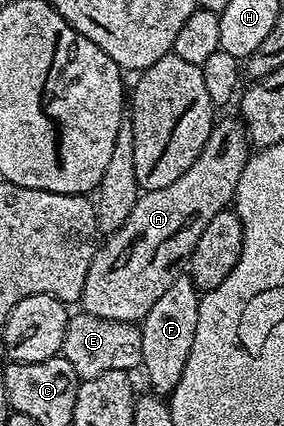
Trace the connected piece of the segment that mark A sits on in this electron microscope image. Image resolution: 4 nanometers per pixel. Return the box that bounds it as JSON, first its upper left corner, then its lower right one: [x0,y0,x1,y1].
[79,115,249,322]

